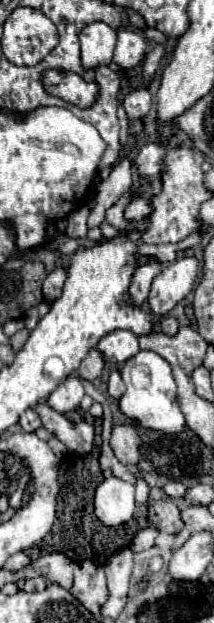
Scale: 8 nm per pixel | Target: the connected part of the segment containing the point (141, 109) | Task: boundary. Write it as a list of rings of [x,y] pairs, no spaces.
[[[148,89],[130,91],[124,97],[124,109],[126,109],[130,119],[140,119],[140,117],[148,115],[150,107],[152,107],[152,99],[150,99],[150,91]]]

